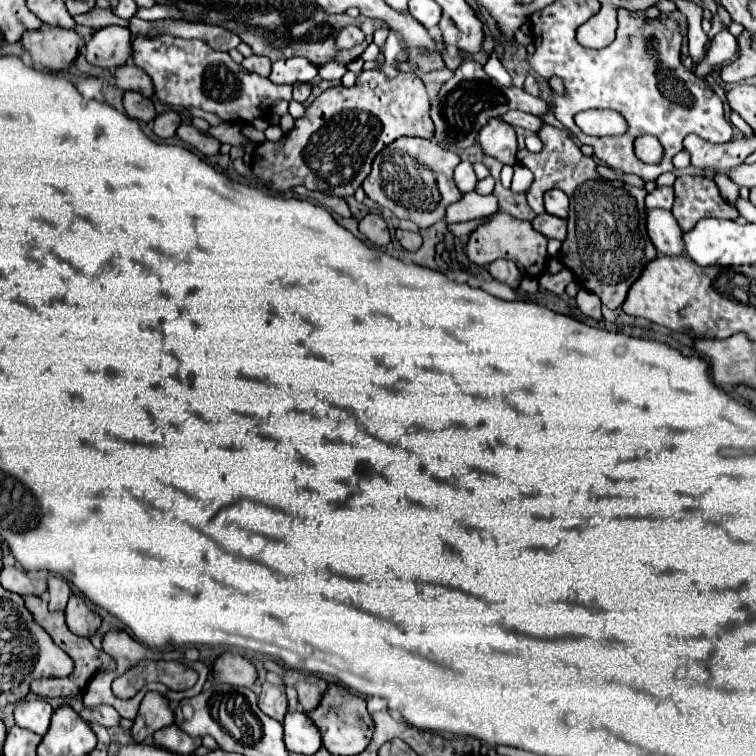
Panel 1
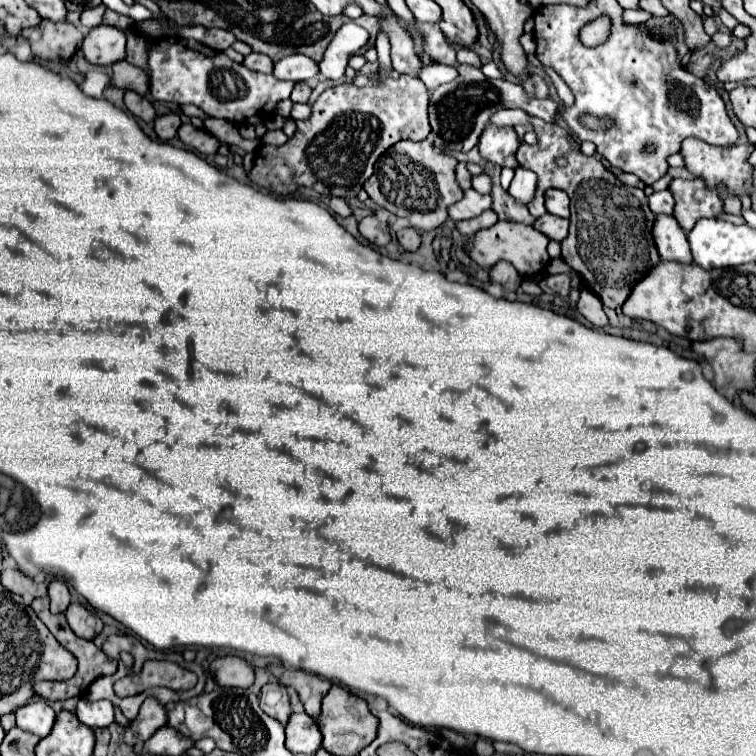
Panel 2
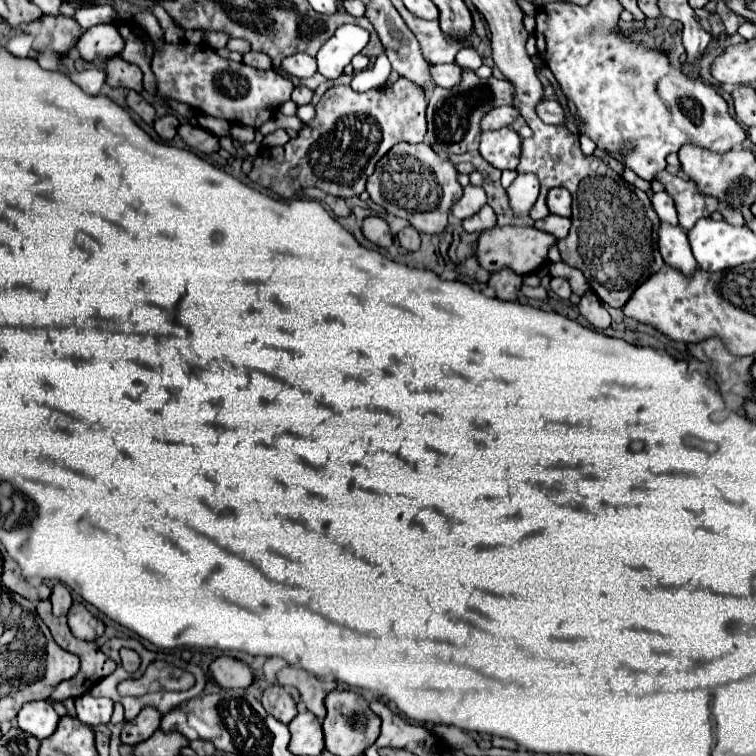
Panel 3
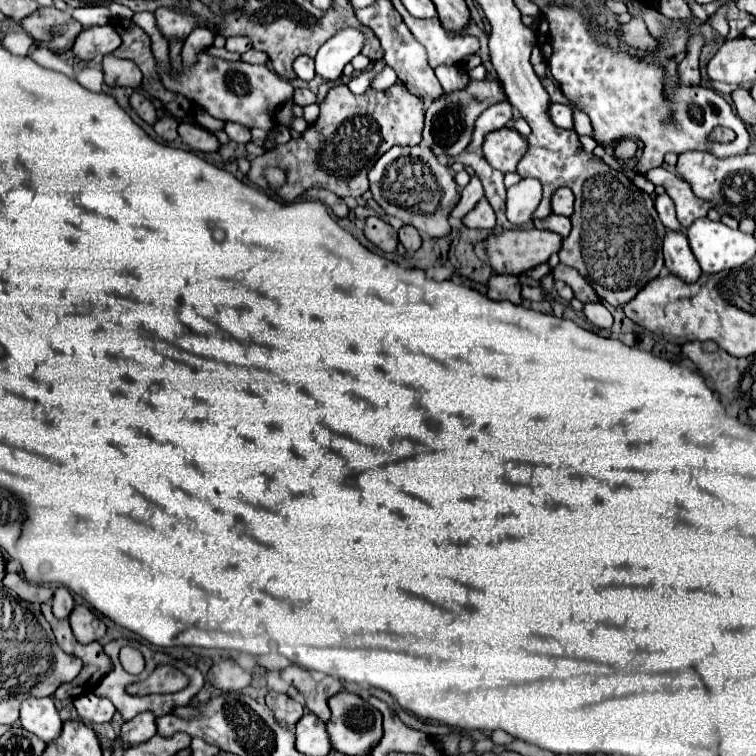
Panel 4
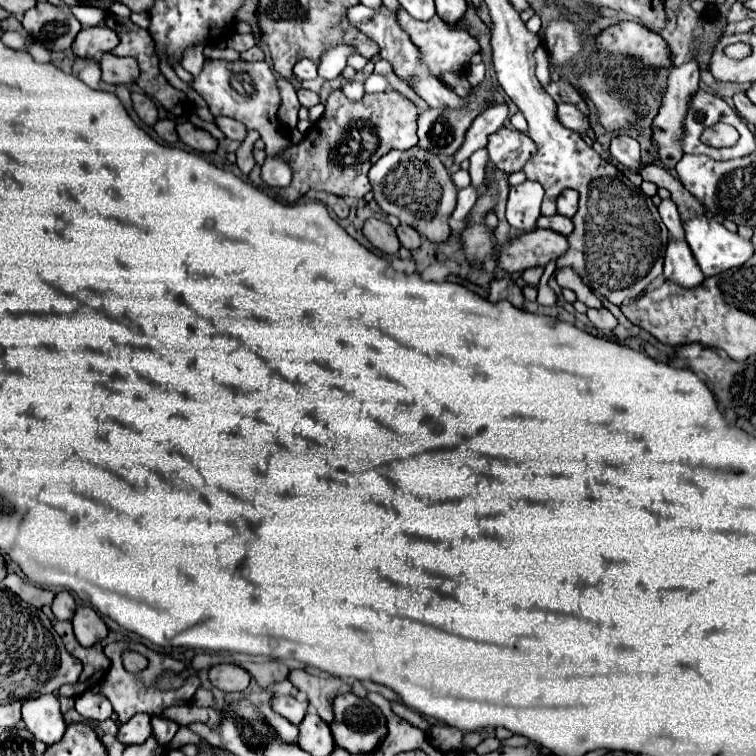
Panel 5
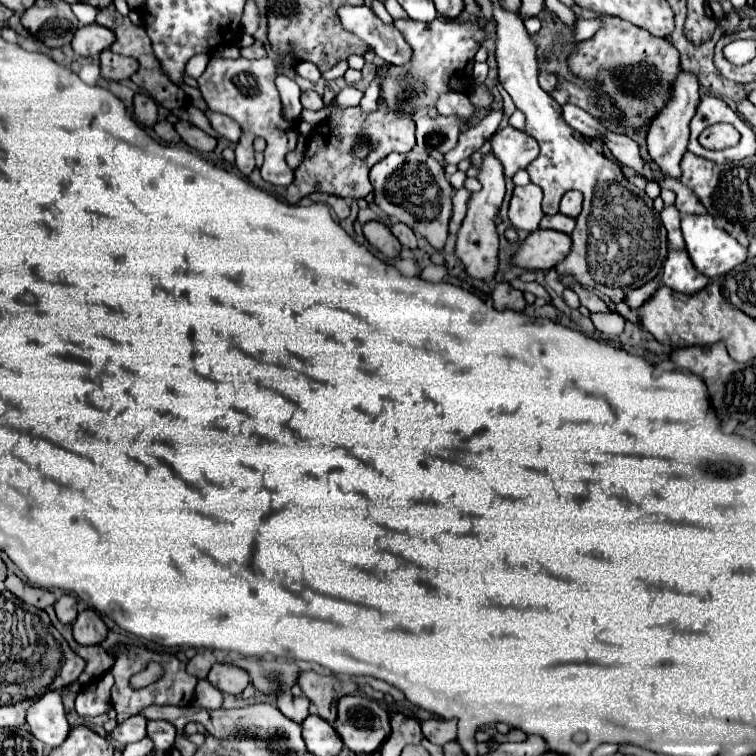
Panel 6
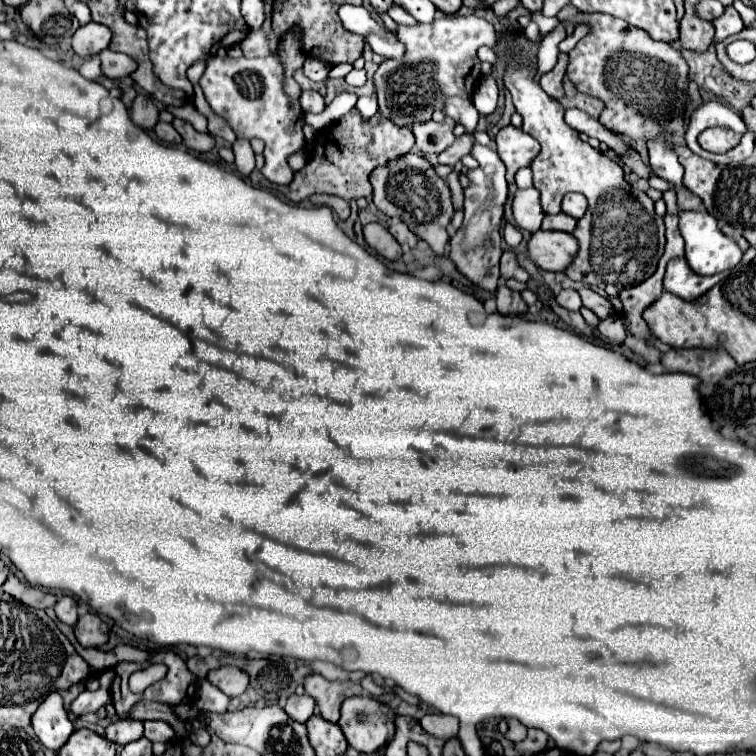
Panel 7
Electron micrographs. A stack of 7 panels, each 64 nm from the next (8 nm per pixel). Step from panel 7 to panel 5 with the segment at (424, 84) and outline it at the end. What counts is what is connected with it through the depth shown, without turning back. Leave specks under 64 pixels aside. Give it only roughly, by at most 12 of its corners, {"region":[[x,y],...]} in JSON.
{"region":[[438,16],[398,24],[436,78],[462,72],[480,51],[475,37]]}

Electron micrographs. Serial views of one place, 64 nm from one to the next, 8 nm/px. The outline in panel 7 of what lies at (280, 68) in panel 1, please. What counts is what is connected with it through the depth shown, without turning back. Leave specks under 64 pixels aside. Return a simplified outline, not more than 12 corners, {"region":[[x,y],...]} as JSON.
{"region":[[308,56],[304,74],[322,82],[328,80],[330,68],[324,60]]}

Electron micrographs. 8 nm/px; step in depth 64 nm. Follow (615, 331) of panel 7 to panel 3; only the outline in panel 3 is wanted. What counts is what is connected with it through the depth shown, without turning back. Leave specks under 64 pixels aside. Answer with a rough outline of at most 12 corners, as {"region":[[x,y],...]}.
{"region":[[594,294],[578,310],[594,328],[610,326],[610,314]]}

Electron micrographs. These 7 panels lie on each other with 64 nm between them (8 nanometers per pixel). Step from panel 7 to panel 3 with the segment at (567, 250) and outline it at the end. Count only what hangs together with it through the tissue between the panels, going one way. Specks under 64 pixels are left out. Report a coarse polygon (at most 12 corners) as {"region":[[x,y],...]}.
{"region":[[530,226],[480,234],[478,262],[488,272],[524,276],[548,262],[556,236]]}

